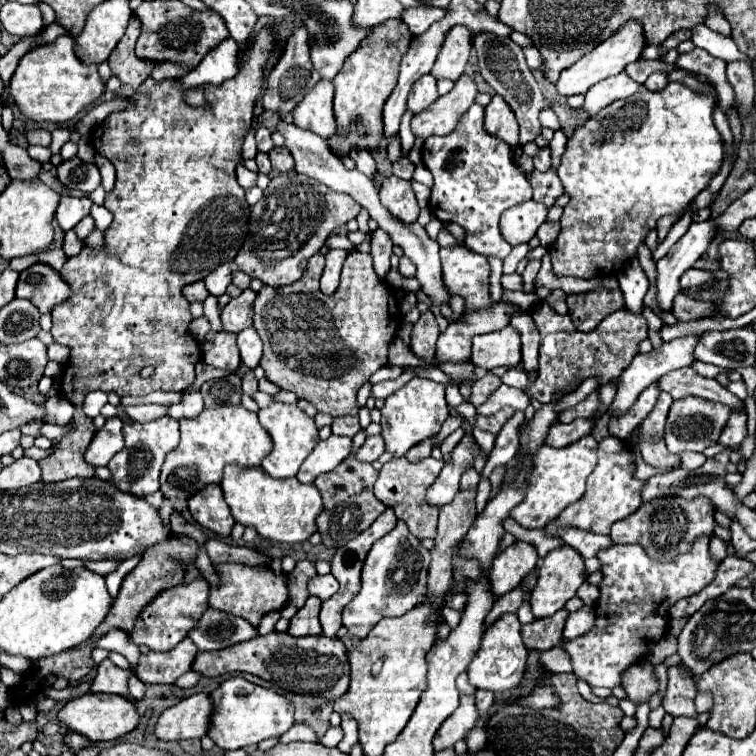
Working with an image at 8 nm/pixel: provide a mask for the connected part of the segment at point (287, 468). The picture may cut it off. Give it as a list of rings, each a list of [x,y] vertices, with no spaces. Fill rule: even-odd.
[[[272,401],[268,407],[258,411],[258,415],[260,415],[262,427],[272,435],[272,441],[274,441],[274,449],[262,461],[262,469],[266,473],[270,473],[272,477],[278,477],[278,479],[294,477],[298,473],[302,461],[308,457],[310,449],[314,449],[316,443],[320,441],[318,427],[316,427],[314,419],[308,417],[298,405],[286,405],[280,401]]]

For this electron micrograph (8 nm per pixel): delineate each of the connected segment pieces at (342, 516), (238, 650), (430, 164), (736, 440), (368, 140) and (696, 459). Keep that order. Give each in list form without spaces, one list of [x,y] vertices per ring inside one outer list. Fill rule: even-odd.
[[[352,455],[338,465],[338,469],[318,477],[314,485],[318,487],[322,501],[324,501],[324,511],[316,519],[318,533],[322,535],[322,545],[326,549],[338,549],[346,545],[346,541],[354,539],[358,533],[368,529],[378,515],[386,509],[372,493],[372,485],[378,479],[378,471],[370,463],[360,463]]]
[[[272,631],[268,635],[256,635],[250,641],[242,641],[240,645],[232,645],[220,651],[198,651],[192,663],[192,671],[206,675],[206,677],[218,677],[224,673],[252,673],[262,677],[264,681],[274,681],[274,685],[268,683],[274,691],[282,695],[282,691],[290,693],[302,693],[312,697],[324,697],[324,699],[338,699],[348,691],[350,681],[350,665],[346,657],[344,643],[340,639],[330,639],[326,635],[314,635],[314,637],[292,637],[290,633],[278,633]],[[276,683],[284,683],[284,689],[280,689]]]
[[[474,103],[460,119],[458,127],[444,137],[430,137],[422,149],[422,161],[434,175],[430,207],[442,223],[458,223],[466,229],[466,247],[480,255],[494,255],[504,259],[510,245],[502,239],[498,229],[500,215],[512,205],[532,199],[528,179],[514,165],[510,145],[488,135],[484,129],[484,107]]]
[[[742,407],[730,415],[730,421],[726,423],[726,429],[722,431],[722,437],[718,439],[718,443],[724,447],[740,445],[748,433],[746,425],[748,425],[748,413],[746,413],[746,407]]]
[[[388,19],[372,29],[372,33],[360,43],[360,47],[344,61],[334,83],[334,115],[338,121],[338,137],[330,139],[334,153],[344,159],[352,145],[370,149],[382,139],[382,105],[394,91],[398,81],[398,65],[412,35],[402,19]]]
[[[682,453],[680,455],[680,467],[684,469],[698,469],[702,463],[706,461],[706,457],[702,453]]]

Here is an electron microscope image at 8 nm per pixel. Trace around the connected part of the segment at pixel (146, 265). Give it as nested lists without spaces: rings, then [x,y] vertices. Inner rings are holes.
[[[270,27],[262,29],[258,39],[256,41],[250,41],[250,47],[248,51],[242,55],[242,67],[240,67],[240,73],[230,79],[230,81],[224,81],[222,85],[206,85],[206,105],[208,107],[190,107],[184,103],[184,93],[186,89],[180,87],[180,83],[176,79],[166,79],[166,81],[154,81],[154,79],[146,79],[142,87],[138,87],[138,93],[134,95],[134,101],[136,101],[136,107],[128,109],[128,111],[118,111],[118,113],[112,113],[110,117],[106,117],[106,121],[94,129],[94,149],[96,153],[104,155],[114,167],[116,167],[116,185],[110,193],[106,193],[106,201],[104,201],[104,207],[112,211],[114,215],[114,221],[112,225],[104,231],[104,247],[102,249],[92,249],[92,247],[84,247],[80,251],[80,255],[76,257],[70,257],[64,267],[60,269],[60,277],[70,285],[70,297],[66,299],[66,303],[60,303],[56,305],[50,315],[52,315],[52,337],[56,343],[60,345],[66,345],[70,347],[70,363],[68,363],[68,369],[64,369],[62,373],[62,383],[60,383],[60,393],[76,407],[76,413],[72,417],[72,431],[62,437],[54,449],[50,451],[48,457],[40,459],[38,465],[42,469],[42,481],[44,483],[54,483],[54,481],[64,481],[64,479],[70,479],[70,477],[94,477],[94,471],[96,467],[94,465],[88,465],[84,461],[84,453],[86,453],[86,447],[90,445],[94,433],[98,431],[92,423],[92,419],[88,418],[84,411],[82,411],[82,403],[84,403],[84,397],[90,393],[90,391],[114,391],[118,397],[124,397],[124,395],[148,395],[152,391],[178,391],[182,393],[184,389],[188,389],[196,377],[194,373],[194,367],[198,361],[202,361],[204,353],[202,353],[202,345],[198,339],[194,339],[190,335],[190,321],[192,321],[192,315],[190,315],[190,303],[184,299],[182,295],[182,287],[184,285],[190,285],[190,283],[196,283],[200,279],[206,277],[206,273],[214,271],[218,265],[222,263],[228,263],[232,261],[236,255],[238,255],[238,249],[242,247],[242,241],[246,239],[246,229],[248,229],[248,205],[246,205],[246,199],[244,199],[244,189],[238,185],[236,181],[236,167],[238,163],[242,161],[242,141],[244,141],[244,135],[246,131],[252,127],[252,111],[254,111],[254,105],[256,105],[256,99],[260,97],[262,93],[262,77],[264,77],[264,67],[266,67],[266,61],[270,57],[270,53],[274,51],[276,47],[276,41],[274,41],[274,33],[270,31]],[[144,367],[152,367],[154,373],[150,377],[142,377],[140,371]]]

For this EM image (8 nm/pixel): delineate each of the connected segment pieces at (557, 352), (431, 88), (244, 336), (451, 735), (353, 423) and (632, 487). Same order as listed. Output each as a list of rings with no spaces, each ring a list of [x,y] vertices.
[[[540,301],[532,311],[530,317],[534,319],[542,341],[540,341],[540,369],[538,377],[532,385],[524,389],[524,393],[538,403],[550,403],[556,393],[572,393],[580,387],[582,381],[594,377],[598,385],[620,383],[622,371],[632,363],[634,355],[638,353],[638,343],[648,339],[648,323],[642,315],[632,313],[628,309],[618,309],[614,315],[606,317],[598,329],[590,333],[582,333],[574,327],[570,315],[558,315],[546,301]]]
[[[422,75],[414,87],[410,89],[410,97],[408,97],[408,109],[412,109],[414,113],[424,111],[426,107],[430,107],[434,101],[438,99],[438,89],[436,89],[436,79],[432,75]]]
[[[244,329],[238,333],[238,347],[242,363],[250,369],[258,367],[258,361],[262,357],[262,341],[254,329]]]
[[[460,695],[460,707],[442,723],[434,737],[434,749],[452,747],[458,739],[466,737],[478,717],[480,711],[474,705],[474,695]]]
[[[336,417],[332,423],[332,433],[336,435],[350,435],[354,437],[360,431],[360,421],[358,417]]]
[[[616,437],[602,439],[600,447],[598,447],[598,465],[592,471],[592,475],[588,477],[586,493],[582,495],[582,499],[578,503],[570,505],[566,509],[566,513],[562,513],[562,517],[558,517],[558,521],[554,521],[554,525],[550,525],[550,529],[544,529],[546,535],[552,537],[558,529],[566,529],[566,527],[578,527],[578,529],[610,535],[610,527],[616,521],[626,519],[630,513],[638,511],[638,507],[642,505],[644,481],[638,481],[634,477],[634,469],[636,469],[634,453],[628,449],[628,445],[624,441],[618,441]]]

